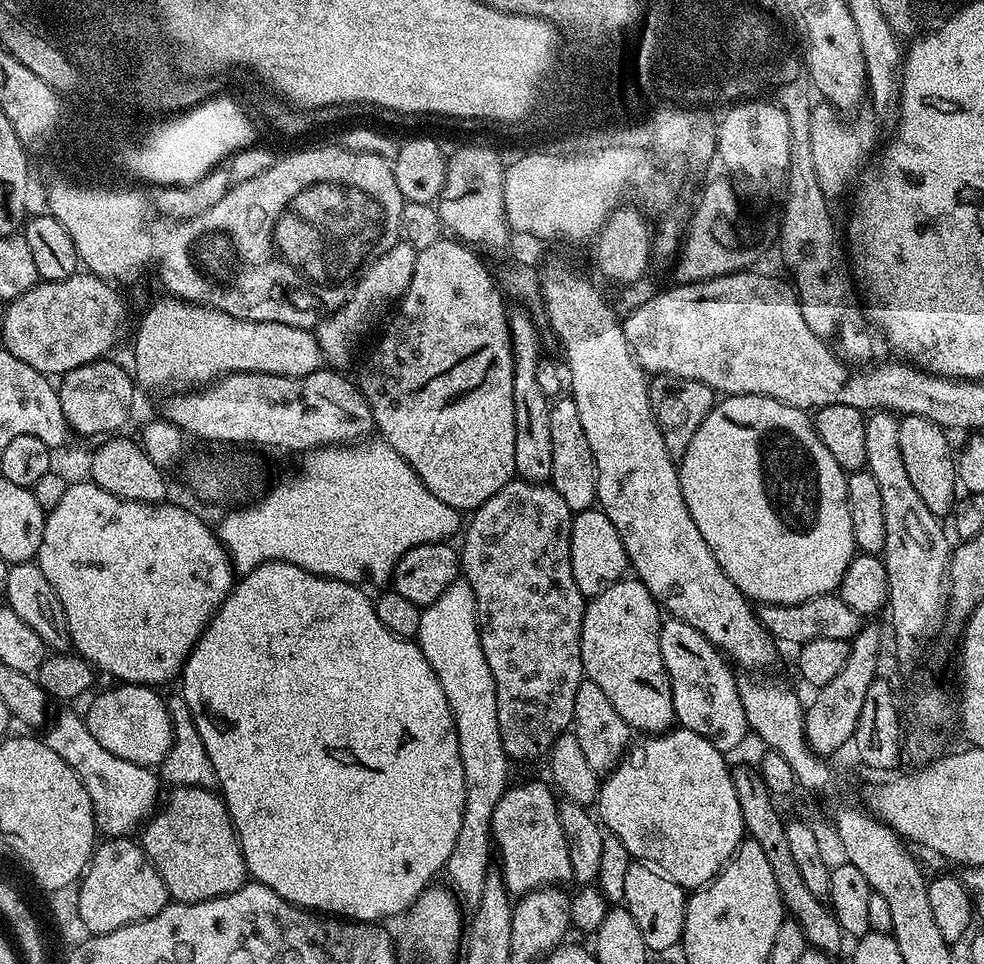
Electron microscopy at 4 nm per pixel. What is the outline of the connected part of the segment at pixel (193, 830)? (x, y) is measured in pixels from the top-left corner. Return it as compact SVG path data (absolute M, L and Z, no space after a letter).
M177 787L169 798L168 805L157 811L143 825L144 837L138 840L145 856L152 861L164 885L168 887L169 897L181 904L201 904L204 900L217 900L219 896L229 896L244 887L249 879L248 867L236 839L236 830L228 817L228 808L215 791L207 788Z

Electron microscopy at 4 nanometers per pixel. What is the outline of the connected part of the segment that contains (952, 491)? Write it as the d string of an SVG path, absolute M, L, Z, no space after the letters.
M905 416L900 420L898 435L899 449L911 485L935 516L947 517L958 500L958 460L955 455L952 457L949 433L925 417Z

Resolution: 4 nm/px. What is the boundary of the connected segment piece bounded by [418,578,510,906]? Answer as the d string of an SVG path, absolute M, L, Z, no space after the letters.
M457 579L433 604L427 605L421 611L418 643L420 653L435 670L438 682L448 699L452 721L456 724L466 782L460 842L448 859L446 876L452 879L451 887L458 893L459 899L465 905L468 903L476 906L479 905L486 878L490 875L488 848L490 852L492 815L510 784L510 757L505 754L504 743L500 737L496 683L490 674L490 666L486 666L486 658L480 645L478 609L467 580Z

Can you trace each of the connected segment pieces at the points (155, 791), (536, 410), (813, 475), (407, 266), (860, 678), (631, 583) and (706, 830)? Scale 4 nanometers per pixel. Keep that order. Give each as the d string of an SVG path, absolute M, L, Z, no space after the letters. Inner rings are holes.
M64 712L46 737L48 748L58 754L80 775L86 794L92 800L96 827L108 838L124 838L141 827L157 811L161 781L151 767L131 764L110 754L98 742L87 723L72 712ZM154 772L154 773L152 773Z
M527 311L512 312L508 318L508 333L512 343L512 373L514 374L514 462L516 463L515 475L542 476L546 482L552 479L554 466L554 450L550 446L550 398L542 394L542 386L538 386L538 366L542 359L540 353L540 336L536 333L537 321Z
M729 395L727 398L721 399L713 407L712 413L704 419L702 426L698 426L698 434L694 434L694 438L690 438L690 446L683 458L678 462L680 489L684 495L686 506L690 510L690 518L694 518L694 526L698 526L698 530L702 534L702 538L706 538L706 546L710 546L710 550L714 554L718 566L722 566L722 570L728 575L730 582L734 582L736 589L744 593L749 601L757 602L756 600L761 600L759 603L764 606L771 606L773 604L802 604L805 600L812 600L816 596L826 596L835 593L839 589L842 578L850 566L852 557L857 555L858 552L854 530L852 529L852 515L850 514L850 506L848 505L848 476L844 469L838 466L834 454L830 454L830 450L826 450L826 446L821 442L820 436L816 433L816 424L814 423L813 417L812 420L810 417L812 416L807 411L795 408L792 405L783 404L780 400L776 400L773 397Z
M396 243L393 248L377 256L363 272L360 273L351 289L346 303L335 314L329 315L318 331L318 343L323 363L332 370L344 370L352 360L352 347L356 344L356 335L364 328L364 323L372 316L375 308L383 306L387 300L399 301L408 291L412 280L417 253L406 250L403 243Z
M861 627L860 633L850 644L852 653L842 666L842 674L834 678L832 684L819 689L815 693L816 701L807 705L804 713L804 739L815 755L829 758L844 743L853 739L856 731L856 717L862 714L862 702L866 698L866 690L870 690L873 680L877 679L876 663L880 660L880 632L876 628Z
M628 579L617 580L599 596L587 601L580 635L584 674L587 679L593 680L602 688L606 698L610 698L614 710L622 714L622 718L629 726L636 730L641 728L644 732L652 732L648 734L660 734L671 729L676 719L670 678L660 649L662 608L656 597L648 593L648 587L641 584L639 579Z
M677 727L671 734L664 734L659 738L649 740L652 741L645 746L644 753L641 754L640 761L638 761L637 764L628 764L629 762L621 763L619 767L601 783L600 795L598 797L598 809L600 808L598 816L602 821L603 827L607 829L611 835L620 839L622 846L627 850L629 857L631 857L633 861L643 862L645 865L655 868L661 876L670 878L679 888L685 890L699 890L711 884L712 881L724 871L724 867L726 867L729 860L736 855L736 851L739 850L740 845L743 844L746 839L742 810L738 806L738 798L734 790L734 782L732 781L733 769L731 767L728 768L727 762L724 761L727 760L725 753L718 751L706 738L702 738L698 734L694 734L685 728Z

